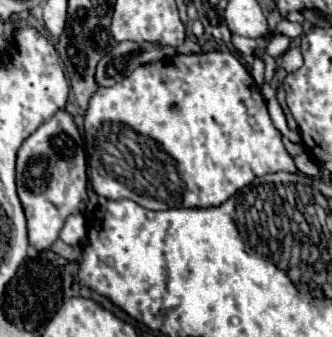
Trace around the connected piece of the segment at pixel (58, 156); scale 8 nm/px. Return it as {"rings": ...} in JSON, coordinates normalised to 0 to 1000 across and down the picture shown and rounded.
{"rings":[[[178,326],[130,362],[51,451],[51,576],[81,647],[87,724],[123,748],[172,706],[208,635],[250,629],[262,611],[262,463],[250,409],[220,350]]]}

